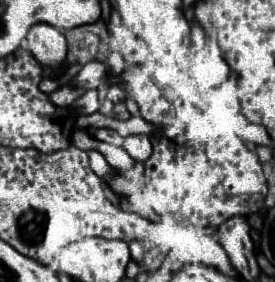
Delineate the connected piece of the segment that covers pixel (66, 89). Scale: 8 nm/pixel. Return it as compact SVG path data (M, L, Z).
M63 85L63 87L59 87L57 91L53 91L53 93L49 95L49 99L51 99L51 103L57 105L57 107L69 107L69 105L73 105L73 101L75 101L79 95L83 95L83 93L85 93L83 89L73 89L73 87L69 87L69 85Z

